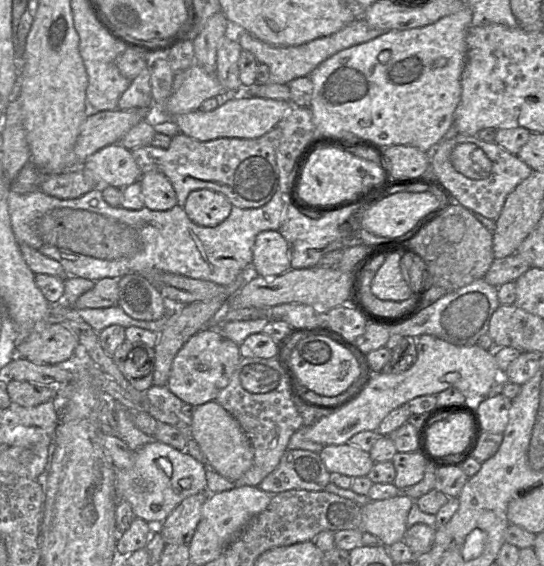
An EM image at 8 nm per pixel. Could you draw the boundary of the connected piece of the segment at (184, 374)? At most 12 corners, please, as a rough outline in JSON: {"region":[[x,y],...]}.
{"region":[[204,328],[176,354],[167,387],[194,407],[229,384],[239,345]]}

